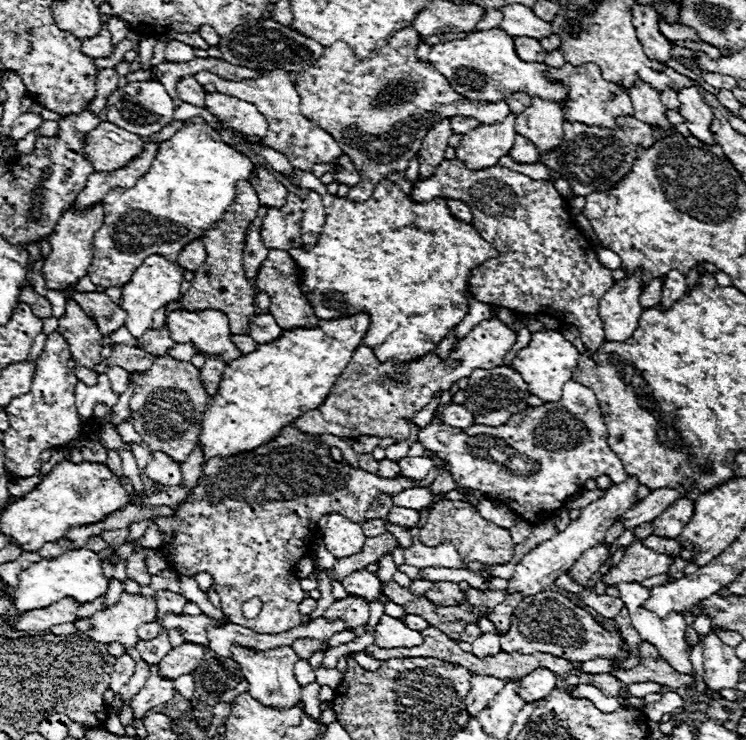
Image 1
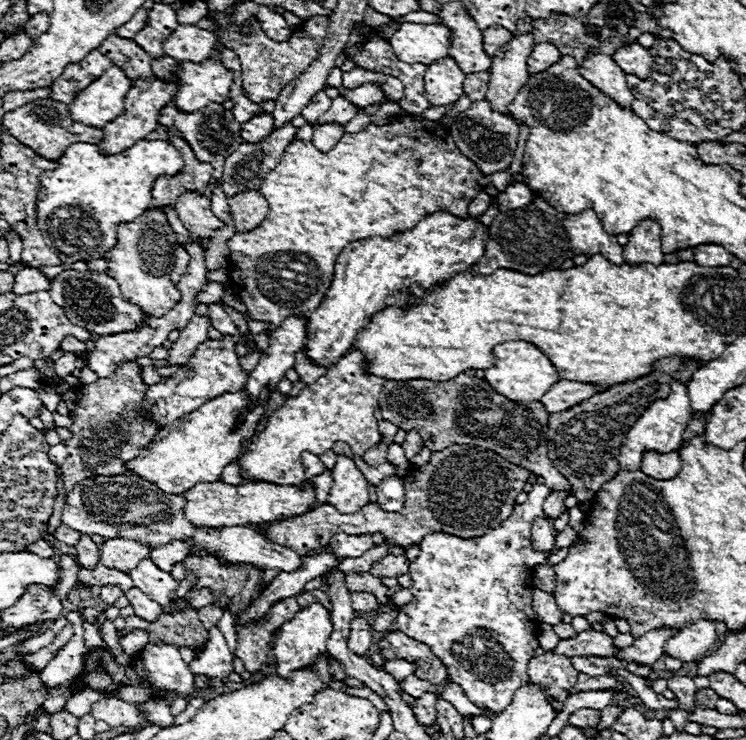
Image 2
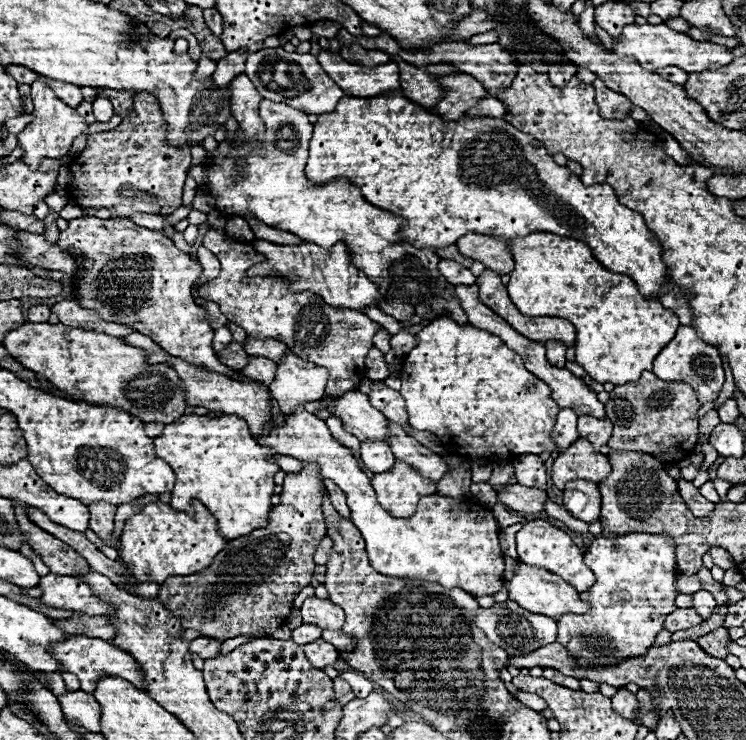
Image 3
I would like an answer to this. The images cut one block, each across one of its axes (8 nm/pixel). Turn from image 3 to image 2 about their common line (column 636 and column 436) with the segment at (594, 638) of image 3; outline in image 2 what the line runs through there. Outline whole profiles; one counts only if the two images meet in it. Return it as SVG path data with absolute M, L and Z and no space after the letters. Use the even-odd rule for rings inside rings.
M534 484L534 490L528 494L528 502L516 504L510 518L484 536L468 540L442 532L424 536L420 542L420 554L410 564L410 576L414 580L410 592L414 594L414 600L398 608L396 628L428 644L430 650L444 660L448 676L464 690L466 698L482 710L502 712L512 702L514 692L530 682L526 666L528 660L534 658L540 634L536 614L532 610L532 572L536 564L546 562L546 556L550 556L550 552L544 554L532 550L530 524L538 516L544 518L542 504L550 492L552 490L548 490L546 484Z

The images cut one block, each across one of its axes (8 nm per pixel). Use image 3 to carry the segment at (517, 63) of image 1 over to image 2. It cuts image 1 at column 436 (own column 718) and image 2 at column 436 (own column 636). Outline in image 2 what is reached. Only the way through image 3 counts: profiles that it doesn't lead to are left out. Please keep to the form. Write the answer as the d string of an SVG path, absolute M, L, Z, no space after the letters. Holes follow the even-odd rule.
M404 22L390 38L390 46L394 48L398 60L430 66L438 58L448 58L450 30L442 24Z

